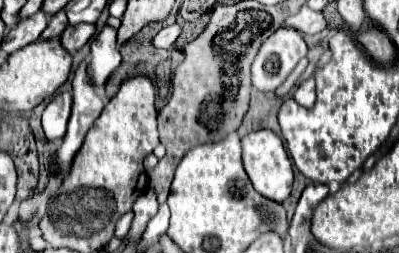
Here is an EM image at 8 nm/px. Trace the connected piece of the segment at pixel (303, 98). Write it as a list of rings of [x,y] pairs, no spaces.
[[[310,76],[308,80],[304,80],[302,84],[298,84],[294,88],[294,100],[302,106],[312,106],[312,102],[316,100],[316,92],[314,92],[314,76]]]

